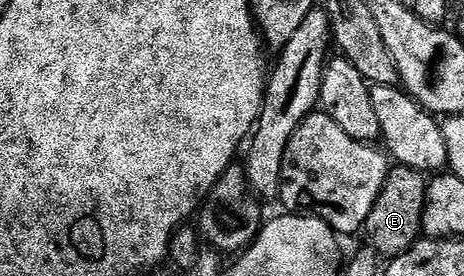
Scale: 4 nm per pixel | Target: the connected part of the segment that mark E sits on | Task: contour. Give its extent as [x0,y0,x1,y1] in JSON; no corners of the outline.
[363,164,426,259]

